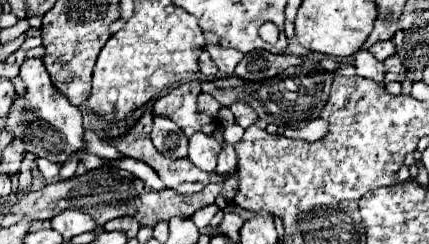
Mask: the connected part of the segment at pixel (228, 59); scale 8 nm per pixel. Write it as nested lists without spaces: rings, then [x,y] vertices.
[[[210,32],[204,34],[204,46],[206,46],[210,58],[214,60],[214,64],[218,66],[218,70],[224,72],[224,74],[228,74],[228,76],[234,74],[234,68],[244,58],[242,52],[236,52],[232,48],[222,48],[220,40],[216,38],[216,34],[210,34]]]

